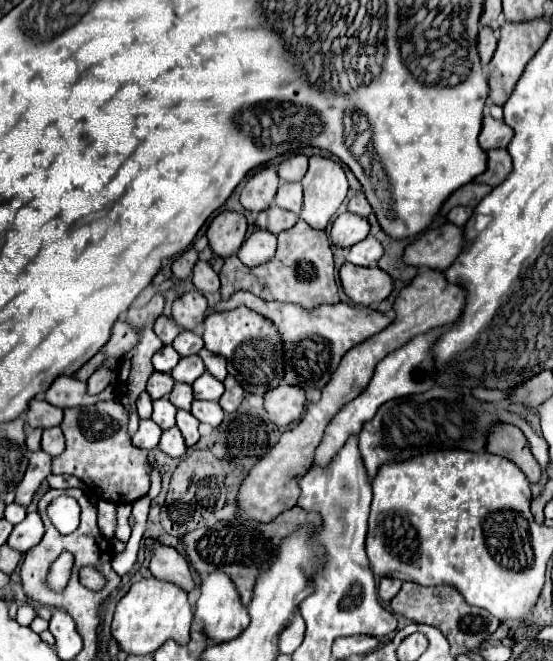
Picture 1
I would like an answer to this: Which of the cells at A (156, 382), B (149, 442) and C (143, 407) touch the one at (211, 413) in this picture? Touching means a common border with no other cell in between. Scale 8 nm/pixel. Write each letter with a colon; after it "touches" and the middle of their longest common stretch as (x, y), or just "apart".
A: apart
B: apart
C: apart

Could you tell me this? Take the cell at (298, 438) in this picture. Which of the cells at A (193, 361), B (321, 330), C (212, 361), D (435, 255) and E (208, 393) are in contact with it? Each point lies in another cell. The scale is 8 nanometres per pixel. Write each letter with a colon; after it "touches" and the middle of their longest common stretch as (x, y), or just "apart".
A: apart
B: touches (350, 349)
C: apart
D: touches (431, 269)
E: apart

